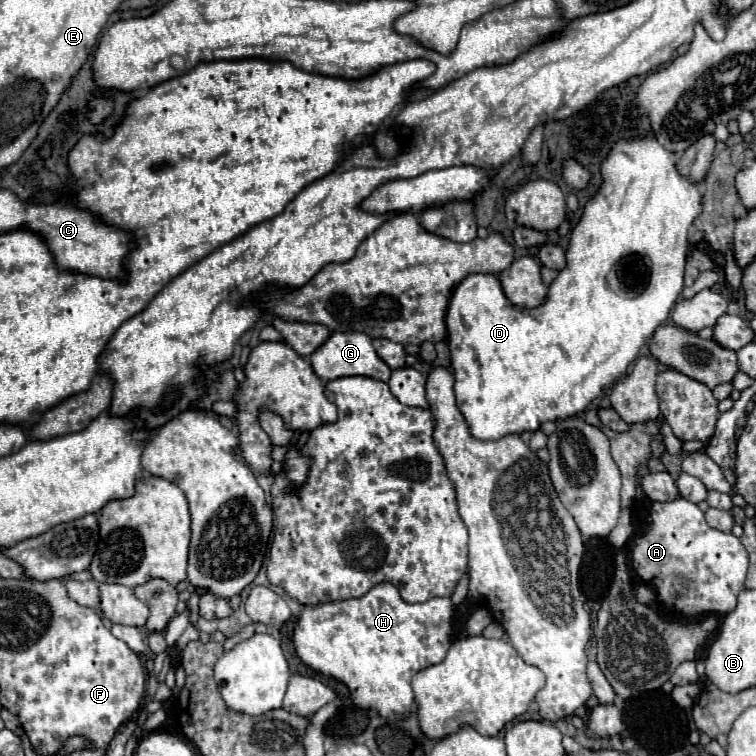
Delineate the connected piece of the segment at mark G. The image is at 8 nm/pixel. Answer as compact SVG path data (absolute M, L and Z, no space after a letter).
M330 333L330 337L324 341L324 345L320 345L312 355L310 355L310 363L314 367L314 373L318 373L318 377L328 383L340 377L370 377L370 379L378 379L388 383L392 369L378 357L376 349L372 347L372 339L366 333Z

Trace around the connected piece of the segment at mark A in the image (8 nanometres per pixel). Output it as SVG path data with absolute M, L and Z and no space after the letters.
M684 497L652 503L650 517L652 521L628 543L628 553L632 571L654 587L656 601L686 617L730 613L748 571L748 553L740 539L706 525L704 513Z

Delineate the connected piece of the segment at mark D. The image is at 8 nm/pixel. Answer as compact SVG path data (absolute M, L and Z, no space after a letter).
M648 131L644 135L634 135L630 139L620 139L610 149L608 157L602 161L600 167L602 173L602 185L596 191L596 195L586 203L584 213L578 221L578 225L572 231L570 245L566 251L568 267L558 273L558 279L550 285L548 301L544 307L538 309L520 309L514 307L506 298L502 290L498 276L495 274L476 273L466 277L460 285L454 289L446 313L446 325L448 325L448 347L452 353L452 371L456 377L454 393L456 403L466 417L470 425L470 433L484 441L500 439L508 433L522 433L522 431L536 431L546 421L566 419L572 415L578 415L587 410L588 406L596 399L604 387L616 383L620 377L626 375L628 365L636 359L640 347L652 337L658 325L662 325L676 305L678 295L684 287L684 267L686 267L686 249L688 249L688 229L694 223L694 219L702 213L702 191L700 185L694 181L688 181L678 171L678 155L674 151L664 149L658 139L654 137L654 131Z

